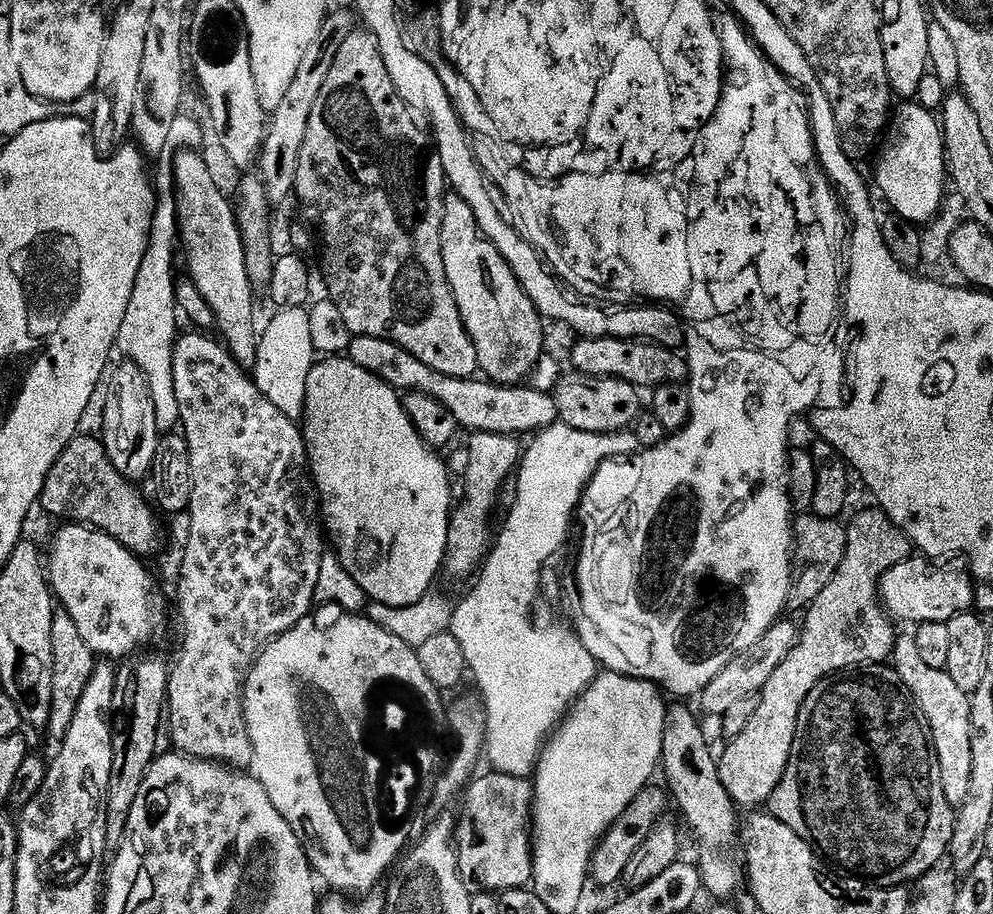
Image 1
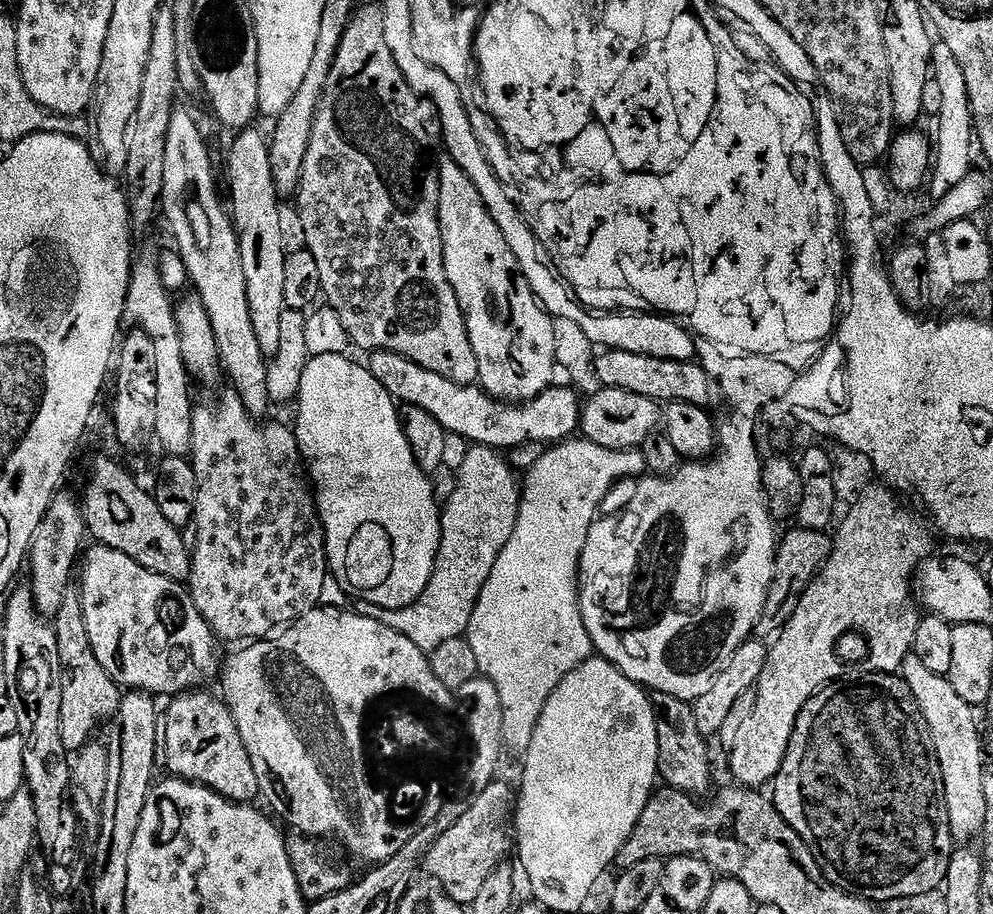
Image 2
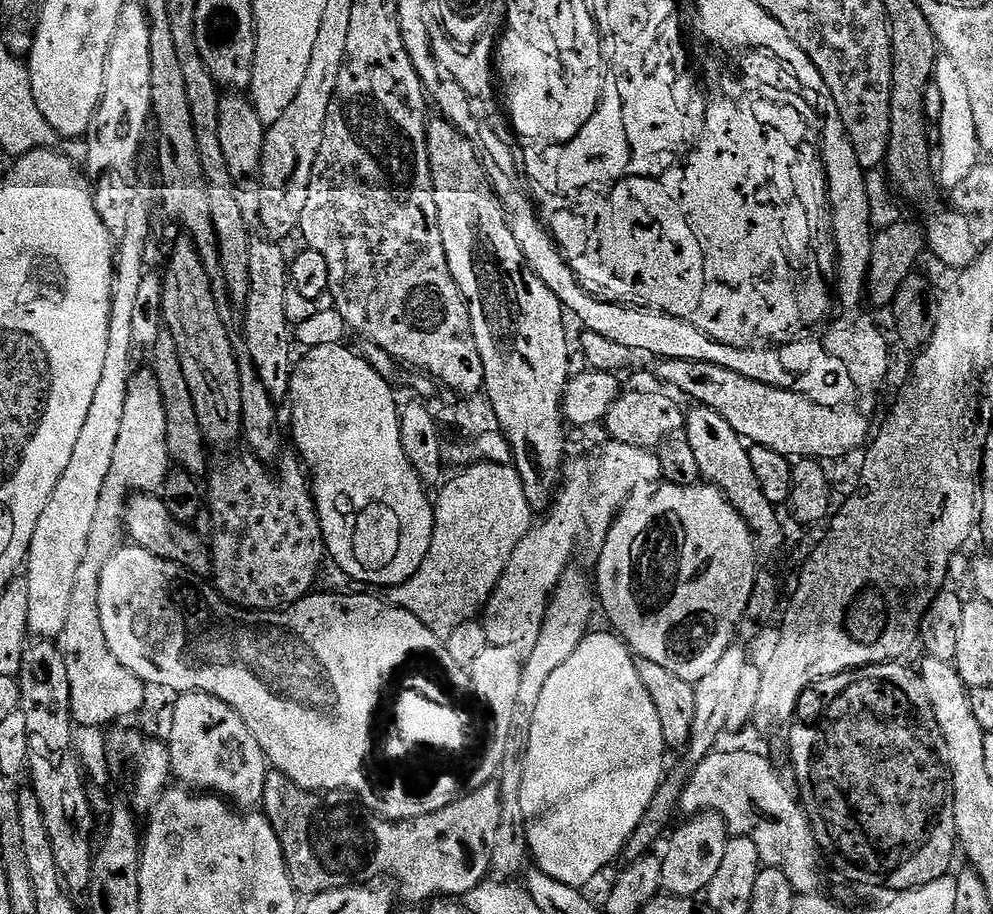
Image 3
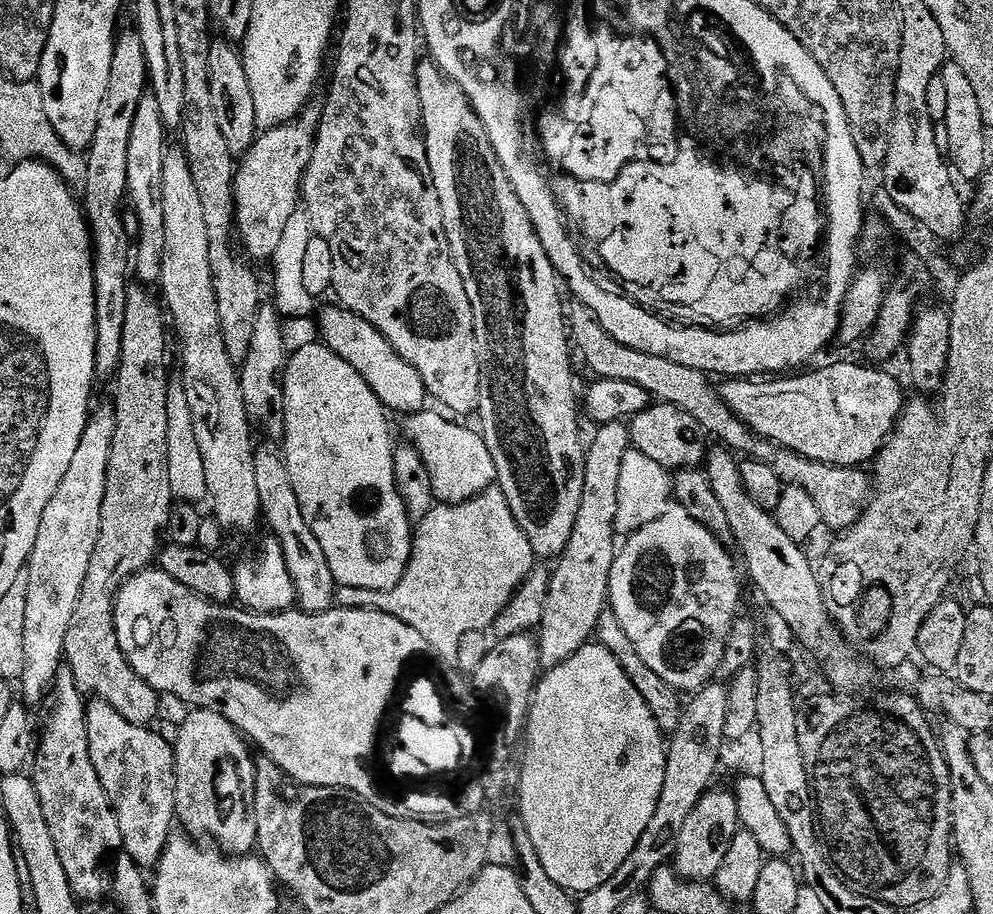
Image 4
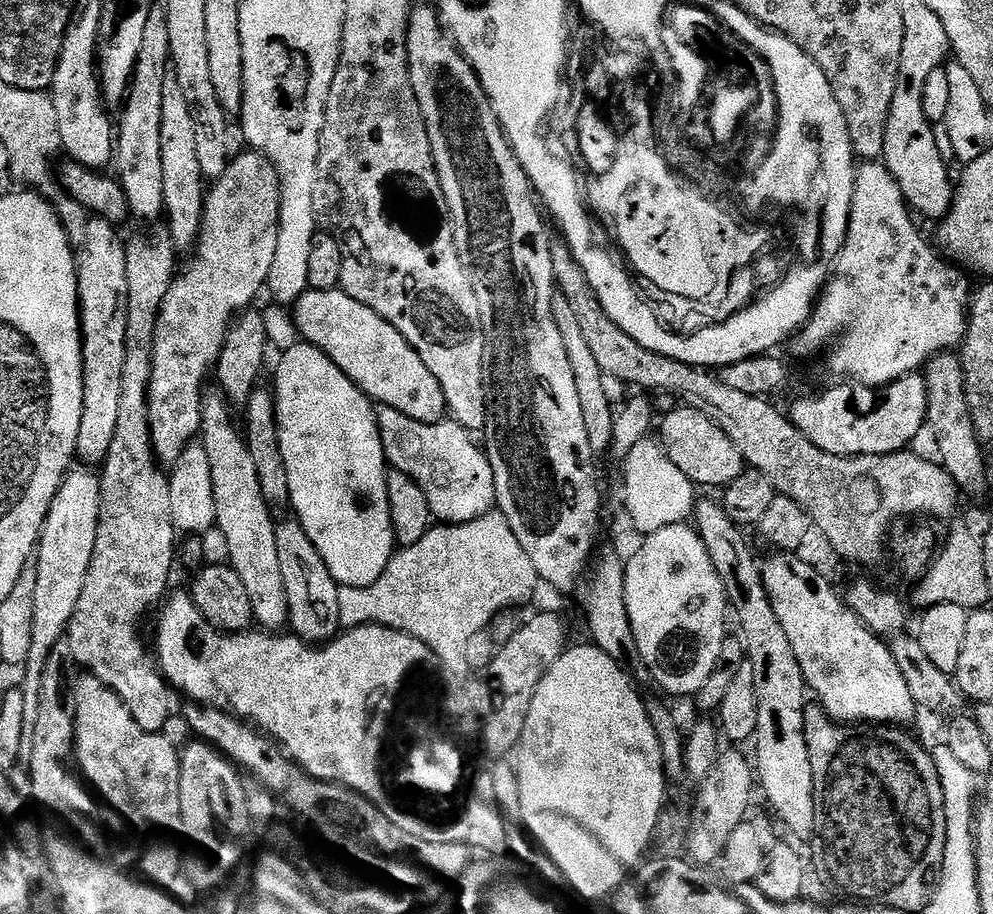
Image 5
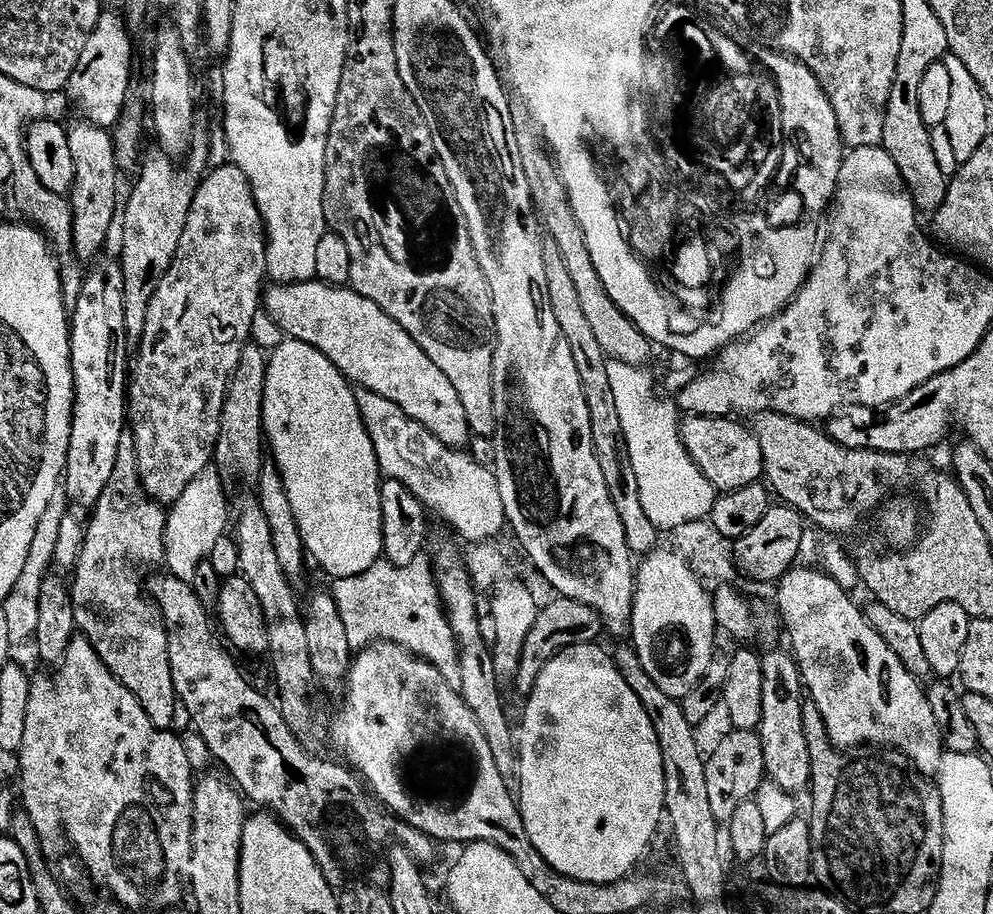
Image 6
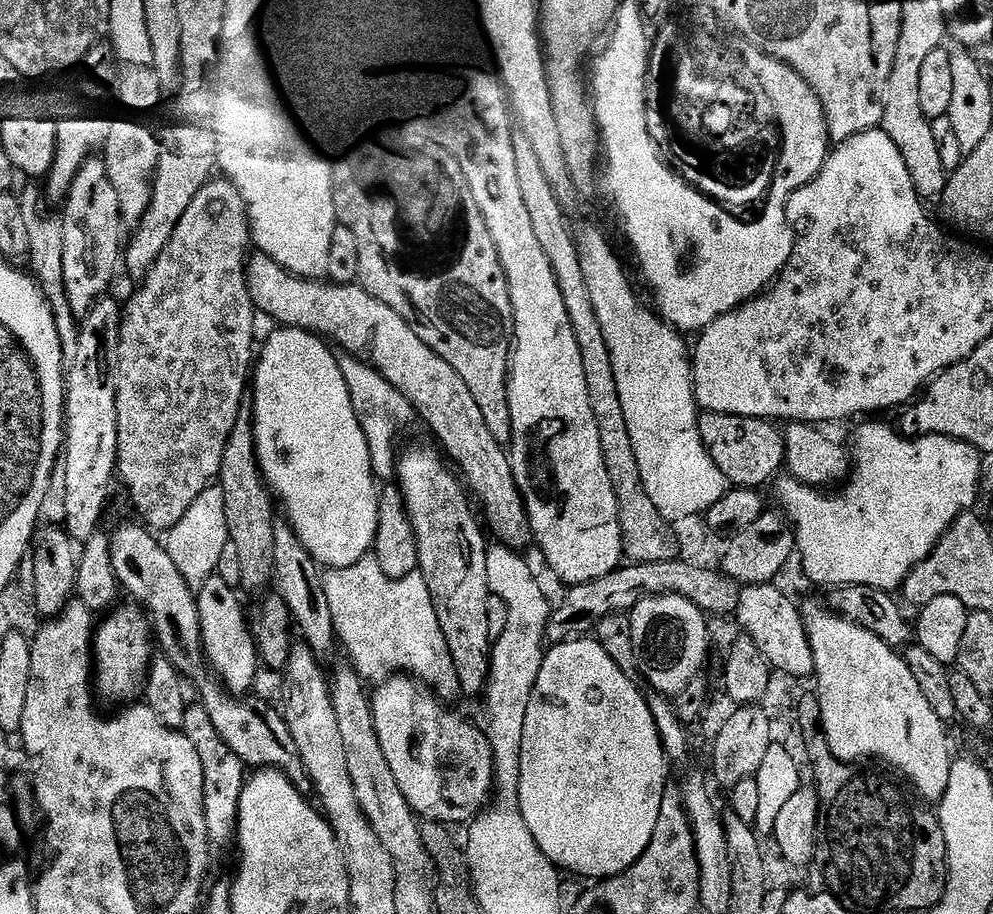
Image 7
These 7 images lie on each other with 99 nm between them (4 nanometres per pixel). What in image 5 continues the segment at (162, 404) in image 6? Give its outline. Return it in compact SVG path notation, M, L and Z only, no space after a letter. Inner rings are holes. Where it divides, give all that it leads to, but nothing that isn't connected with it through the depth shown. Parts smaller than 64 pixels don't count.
M244 150L241 156L233 155L228 161L228 168L216 179L207 189L204 198L204 217L200 223L200 237L196 239L196 247L191 253L188 265L179 269L178 275L172 281L170 290L166 290L166 296L160 307L158 322L154 330L154 346L152 347L152 373L148 383L148 421L150 422L150 434L152 435L152 449L156 451L156 459L161 465L171 466L176 463L176 459L186 450L186 446L193 443L199 437L200 423L202 422L202 398L206 391L204 379L209 379L210 370L215 369L218 358L224 349L224 343L228 337L228 329L232 326L234 317L253 307L252 299L261 291L265 291L270 266L274 266L274 253L278 250L278 234L280 233L280 176L276 172L276 167L268 161L265 156L260 155L255 150Z

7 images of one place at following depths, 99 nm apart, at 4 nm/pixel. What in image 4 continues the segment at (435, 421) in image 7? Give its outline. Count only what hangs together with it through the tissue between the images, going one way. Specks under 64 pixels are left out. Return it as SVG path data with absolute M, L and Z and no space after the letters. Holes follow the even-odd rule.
M340 306L335 307L326 309L320 318L318 317L318 332L323 343L363 374L385 408L393 413L404 412L403 414L421 411L425 407L426 389L418 369L403 360L391 342L381 336L380 331L363 315Z

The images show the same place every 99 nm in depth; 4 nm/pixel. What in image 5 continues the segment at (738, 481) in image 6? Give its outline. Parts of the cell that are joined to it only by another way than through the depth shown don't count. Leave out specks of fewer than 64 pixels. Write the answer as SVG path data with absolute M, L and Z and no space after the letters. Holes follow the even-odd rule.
M676 406L673 412L665 414L661 424L659 421L658 432L659 428L658 439L664 447L665 456L697 486L705 484L708 488L720 490L746 471L744 456L738 446L734 446L726 430L722 430L704 412L687 406Z

